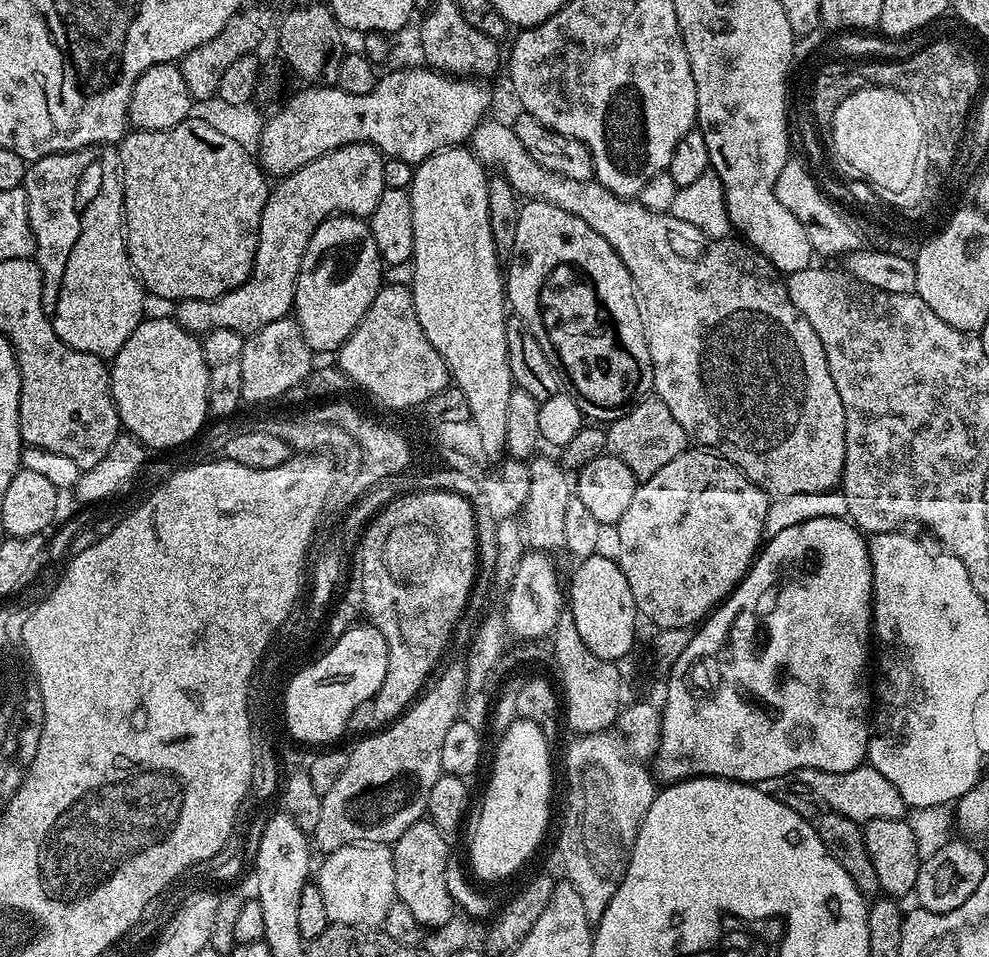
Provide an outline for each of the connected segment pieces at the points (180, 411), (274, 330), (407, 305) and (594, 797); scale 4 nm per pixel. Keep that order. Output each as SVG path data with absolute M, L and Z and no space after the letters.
M175 319L141 320L122 350L111 357L110 379L123 431L141 440L145 449L179 449L179 444L196 440L209 419L203 343Z
M285 318L278 322L270 322L270 326L262 326L262 330L251 333L242 346L242 394L247 403L260 404L263 400L276 400L287 397L292 387L298 386L314 367L314 353L306 346L306 338L302 338L302 330L295 319Z
M385 283L378 290L370 310L339 348L338 367L353 385L373 396L384 408L416 408L449 387L450 373L442 354L422 334L412 309L412 290L406 284Z
M609 730L577 735L564 760L568 767L568 809L564 812L564 829L560 832L560 860L568 875L565 876L567 883L578 890L588 923L593 926L599 924L602 914L606 914L610 898L614 898L618 886L624 881L638 830L658 791L653 773L649 769L648 773L638 761L628 757L627 746L614 733L615 731Z

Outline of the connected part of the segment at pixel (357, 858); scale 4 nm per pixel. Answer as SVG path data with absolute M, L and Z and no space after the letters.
M378 842L347 844L327 853L323 859L321 864L319 861L314 883L320 888L329 921L365 930L383 925L386 910L390 910L390 906L397 899L391 847Z

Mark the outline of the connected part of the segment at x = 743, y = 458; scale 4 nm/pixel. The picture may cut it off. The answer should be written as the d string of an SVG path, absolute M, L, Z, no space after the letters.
M493 118L485 119L472 132L470 141L471 151L475 152L480 163L485 169L504 176L506 182L516 193L517 197L528 200L545 200L558 210L566 210L570 214L580 216L590 230L598 230L606 242L622 258L622 266L630 270L632 285L636 288L636 301L638 302L638 314L642 314L642 326L646 334L646 346L650 350L650 362L652 363L652 387L654 395L659 400L666 402L670 414L678 421L678 426L687 434L693 445L704 450L711 450L718 456L735 464L748 475L750 482L754 482L769 497L781 498L792 494L814 494L815 492L831 492L839 485L840 477L844 474L846 462L846 414L842 410L842 398L838 398L838 386L834 386L834 378L830 378L830 366L826 362L826 350L822 350L822 342L818 342L818 334L814 334L814 326L802 318L802 314L790 302L788 285L782 279L781 273L764 255L755 248L745 244L743 239L725 238L712 240L698 226L690 226L690 222L682 222L682 218L674 218L668 212L655 212L646 210L646 206L640 204L639 199L615 196L606 186L596 183L595 179L575 180L566 178L557 172L546 170L530 158L530 154L522 142L518 142L515 127L499 124Z

